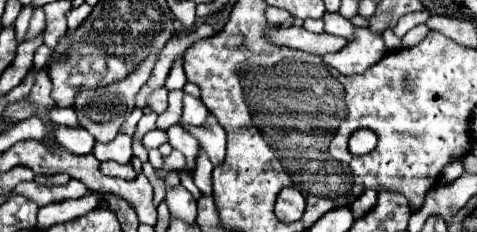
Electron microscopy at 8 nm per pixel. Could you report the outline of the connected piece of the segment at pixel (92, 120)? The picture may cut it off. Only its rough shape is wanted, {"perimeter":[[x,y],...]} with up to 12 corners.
{"perimeter":[[156,56],[122,82],[80,90],[80,126],[114,140]]}

